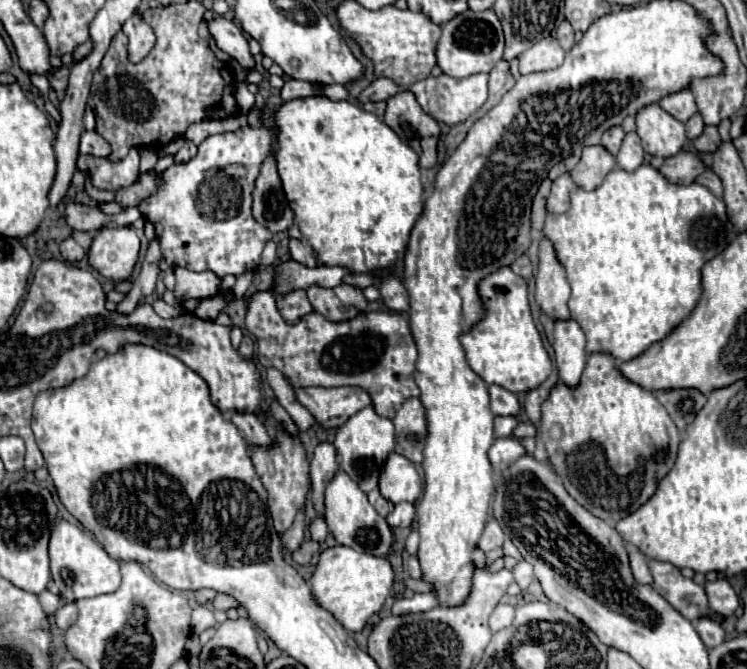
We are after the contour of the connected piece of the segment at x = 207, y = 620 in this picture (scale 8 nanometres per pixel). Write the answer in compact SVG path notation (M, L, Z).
M198 605L192 611L192 631L194 633L202 633L204 629L216 625L216 619L212 615L212 611L206 605Z

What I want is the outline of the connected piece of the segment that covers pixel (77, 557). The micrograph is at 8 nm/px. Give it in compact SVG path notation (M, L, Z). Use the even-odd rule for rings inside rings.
M60 521L50 537L50 569L52 579L60 593L68 601L78 601L84 597L96 597L102 593L114 593L120 587L118 561L110 559L94 535L78 525Z

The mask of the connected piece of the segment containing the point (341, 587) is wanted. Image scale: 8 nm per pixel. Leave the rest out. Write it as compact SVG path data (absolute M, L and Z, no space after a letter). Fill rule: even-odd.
M344 545L324 549L320 553L314 573L308 579L314 601L322 609L330 611L348 633L362 631L368 617L382 609L388 593L392 591L392 581L394 571L384 557L370 557Z

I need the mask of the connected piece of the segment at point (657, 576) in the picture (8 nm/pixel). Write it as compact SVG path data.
M648 561L648 563L654 577L652 587L688 621L694 621L698 617L714 617L718 623L722 621L720 617L712 615L712 611L708 609L704 587L696 585L692 579L682 577L680 569L670 563L660 563L660 561Z

